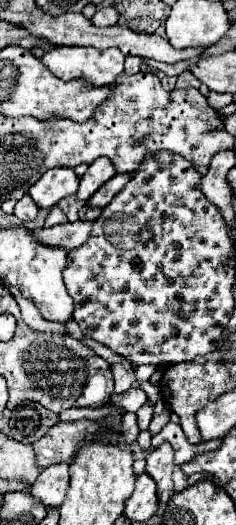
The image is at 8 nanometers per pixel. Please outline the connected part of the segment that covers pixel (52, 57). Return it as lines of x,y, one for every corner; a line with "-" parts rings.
55,47
55,51
45,53
43,63
51,69
53,75
57,75
63,81
83,79
87,85
105,87
105,85
115,85
117,83
117,77
123,73
125,55
121,51
115,51
115,49
95,51
91,47

